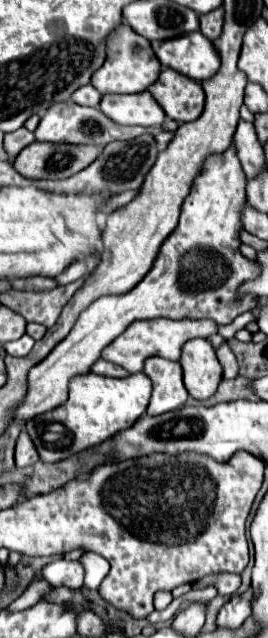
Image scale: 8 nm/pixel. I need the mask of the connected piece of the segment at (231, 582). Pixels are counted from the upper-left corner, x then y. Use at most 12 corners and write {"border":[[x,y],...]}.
{"border":[[217,572],[197,580],[193,588],[215,586],[219,594],[233,596],[241,584],[239,574]]}

